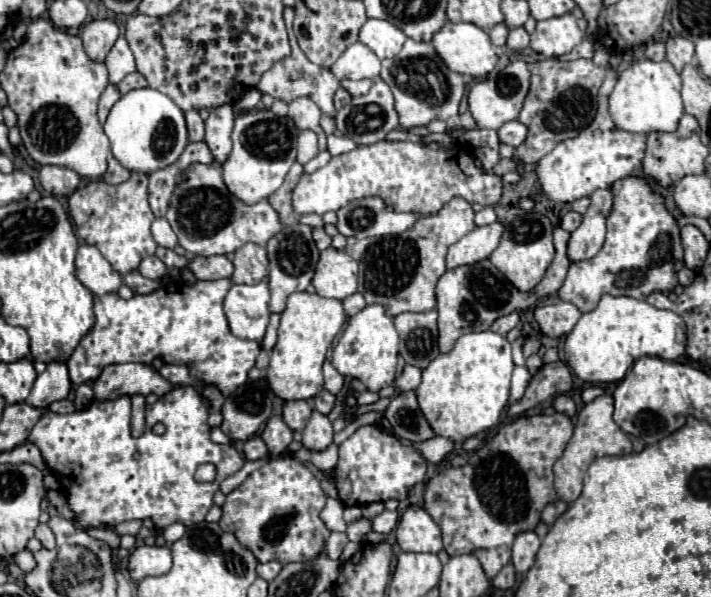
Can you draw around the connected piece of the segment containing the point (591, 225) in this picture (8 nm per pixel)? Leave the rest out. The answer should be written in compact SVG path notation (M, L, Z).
M596 190L590 196L590 200L592 202L588 206L588 212L584 214L582 224L572 232L572 236L568 240L570 262L594 258L604 244L606 220L612 214L614 194L612 194L612 190Z

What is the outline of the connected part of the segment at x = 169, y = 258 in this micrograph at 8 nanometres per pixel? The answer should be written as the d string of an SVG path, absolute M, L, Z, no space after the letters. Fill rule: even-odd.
M158 248L158 250L156 250L156 256L158 256L168 268L184 268L186 264L190 264L190 262L194 260L194 256L188 256L188 254L180 256L180 254L176 254L174 250L168 250L168 248Z

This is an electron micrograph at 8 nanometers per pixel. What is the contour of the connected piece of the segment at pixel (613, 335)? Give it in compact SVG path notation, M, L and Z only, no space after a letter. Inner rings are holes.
M604 294L596 310L580 316L564 344L568 366L584 382L620 382L640 356L678 360L686 350L686 324L672 310L660 310L646 300Z

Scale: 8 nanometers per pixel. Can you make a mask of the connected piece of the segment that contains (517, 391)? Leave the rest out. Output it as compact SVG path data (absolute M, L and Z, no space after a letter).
M516 366L514 374L512 374L512 390L510 390L510 400L508 400L508 404L516 402L516 400L520 400L520 398L524 396L524 390L526 390L530 378L532 378L532 376L530 376L530 372L528 372L526 366Z

